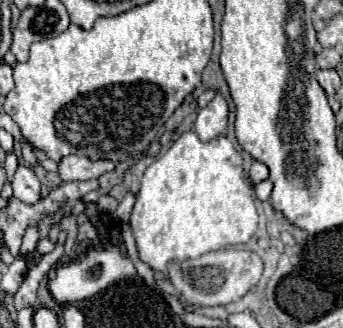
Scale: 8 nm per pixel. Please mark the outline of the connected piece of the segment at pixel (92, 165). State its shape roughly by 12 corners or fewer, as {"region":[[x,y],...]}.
{"region":[[66,156],[58,164],[64,182],[90,180],[114,168],[110,160],[92,162]]}

